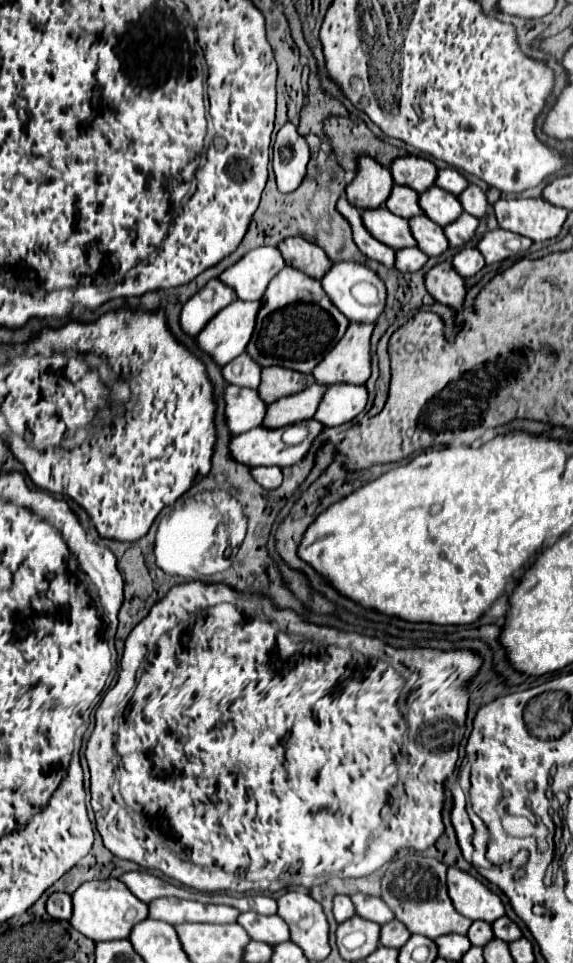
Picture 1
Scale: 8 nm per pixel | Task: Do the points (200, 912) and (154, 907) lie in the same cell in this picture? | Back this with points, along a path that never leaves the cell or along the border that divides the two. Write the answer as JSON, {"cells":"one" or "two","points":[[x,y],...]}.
{"cells":"one","points":[[182,908]]}

